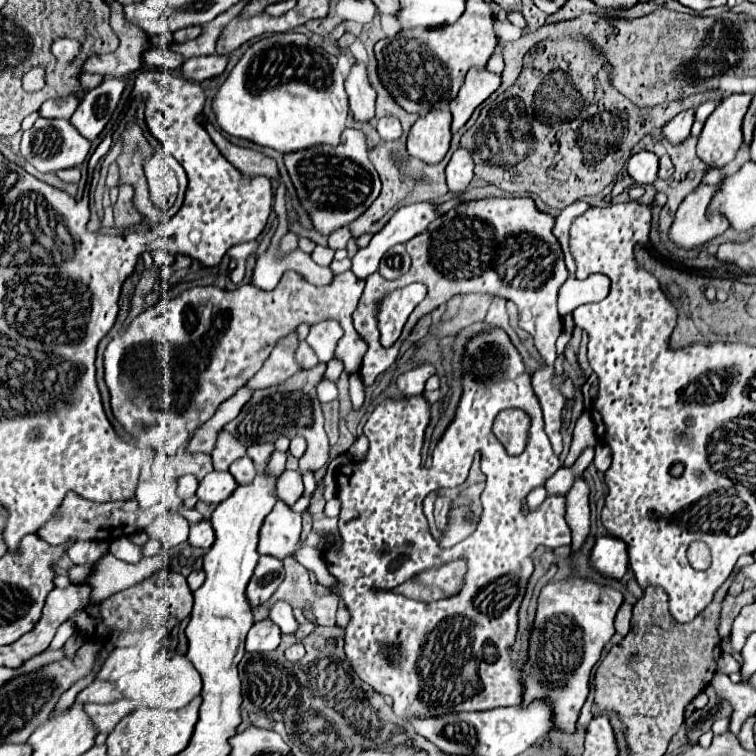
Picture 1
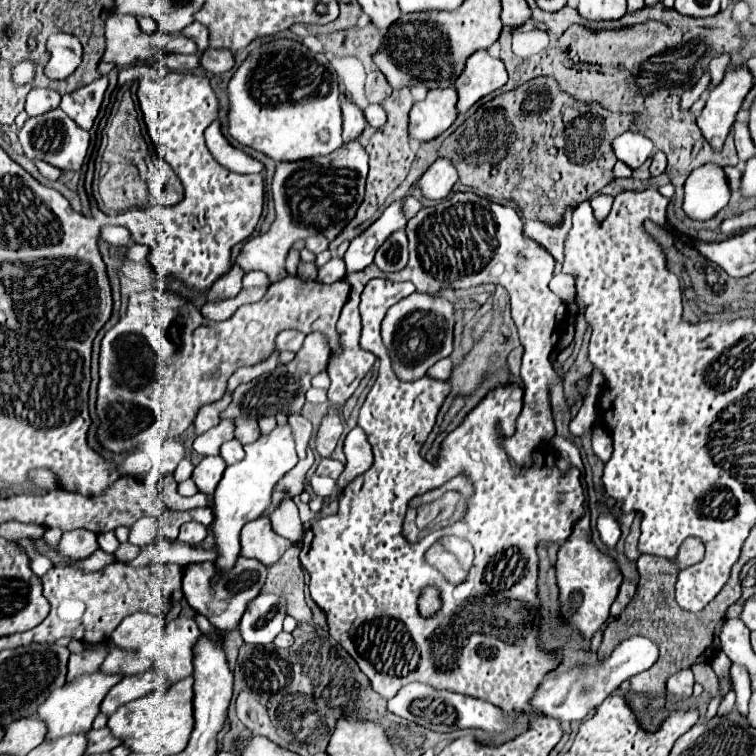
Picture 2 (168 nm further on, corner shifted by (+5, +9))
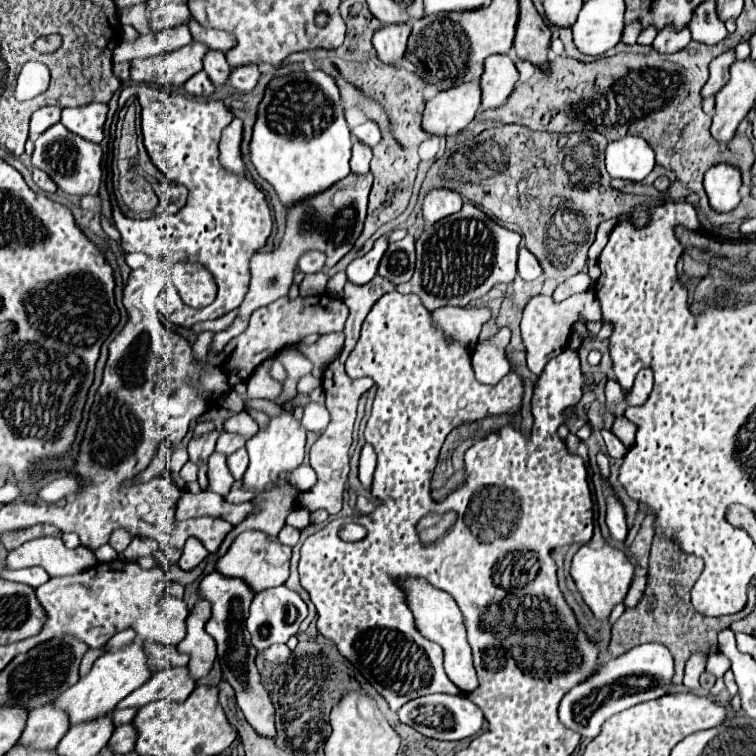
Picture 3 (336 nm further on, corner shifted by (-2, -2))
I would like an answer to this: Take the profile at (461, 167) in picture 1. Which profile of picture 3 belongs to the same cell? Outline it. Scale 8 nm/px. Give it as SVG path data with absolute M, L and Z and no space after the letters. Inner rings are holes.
M435 189L425 197L423 203L423 219L425 227L431 227L433 223L441 221L443 217L449 217L463 207L463 197L449 189Z

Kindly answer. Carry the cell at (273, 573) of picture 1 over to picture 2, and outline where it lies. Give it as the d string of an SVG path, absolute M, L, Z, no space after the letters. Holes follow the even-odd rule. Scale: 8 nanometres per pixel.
M240 558L238 564L234 566L234 572L230 572L230 576L226 576L226 580L218 584L218 588L210 588L210 576L214 576L214 564L210 562L198 562L198 564L186 566L186 572L182 578L182 592L192 608L196 608L202 616L206 616L216 628L222 628L224 632L228 632L242 618L248 602L260 594L268 576L268 566L260 564L260 560L254 560L254 558Z

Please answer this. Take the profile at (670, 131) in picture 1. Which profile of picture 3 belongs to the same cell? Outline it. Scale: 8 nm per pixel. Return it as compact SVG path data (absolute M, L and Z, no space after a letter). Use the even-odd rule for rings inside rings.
M729 49L715 57L709 65L709 79L703 85L703 97L715 95L729 81L729 67L735 63L735 49Z

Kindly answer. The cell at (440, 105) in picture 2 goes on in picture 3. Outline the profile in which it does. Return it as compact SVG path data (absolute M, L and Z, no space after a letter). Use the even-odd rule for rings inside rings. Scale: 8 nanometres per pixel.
M477 81L459 83L427 101L423 111L423 129L431 135L455 135L473 121L481 103Z

